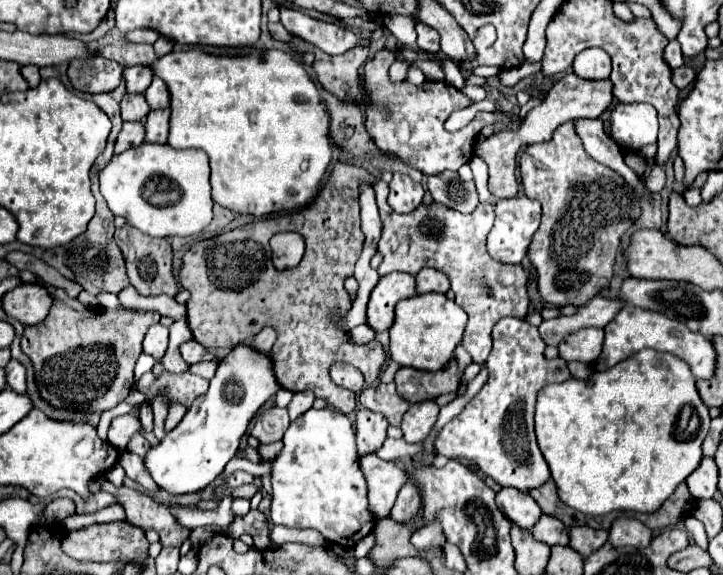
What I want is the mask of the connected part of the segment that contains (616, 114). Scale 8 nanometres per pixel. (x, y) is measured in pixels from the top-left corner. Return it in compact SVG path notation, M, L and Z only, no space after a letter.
M619 103L611 113L611 135L627 149L657 143L658 129L657 111L648 103Z

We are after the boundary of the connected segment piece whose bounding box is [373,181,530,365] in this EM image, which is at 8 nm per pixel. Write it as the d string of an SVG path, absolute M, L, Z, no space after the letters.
M379 181L373 185L379 213L383 221L383 233L379 239L379 251L383 253L383 263L379 265L379 275L389 275L393 271L403 271L417 275L423 267L433 267L443 271L451 281L451 291L455 293L455 303L469 315L465 337L461 345L473 357L475 363L483 365L491 351L491 329L501 317L527 315L530 300L527 297L528 275L521 265L505 265L487 255L487 235L495 221L495 211L491 203L479 203L473 213L465 215L453 211L441 203L419 205L407 215L395 213L387 203L387 183Z

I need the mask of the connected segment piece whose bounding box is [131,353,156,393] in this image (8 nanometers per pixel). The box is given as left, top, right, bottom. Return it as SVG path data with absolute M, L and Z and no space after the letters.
M142 353L140 355L134 368L134 384L132 386L131 393L135 393L135 391L137 391L136 382L141 377L141 375L150 371L155 365L155 363L156 360L150 355L147 355L145 353Z

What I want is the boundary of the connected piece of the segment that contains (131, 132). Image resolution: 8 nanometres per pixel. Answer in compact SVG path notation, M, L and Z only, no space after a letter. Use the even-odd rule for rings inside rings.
M123 123L123 129L115 143L115 153L119 155L119 153L127 151L129 147L137 147L143 143L143 139L145 139L143 123Z

